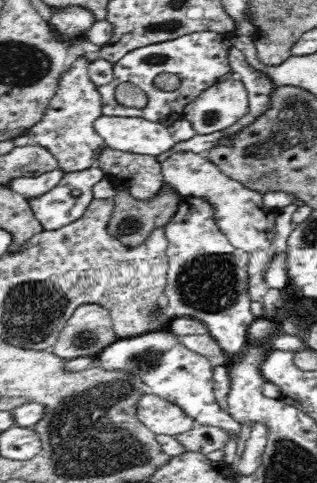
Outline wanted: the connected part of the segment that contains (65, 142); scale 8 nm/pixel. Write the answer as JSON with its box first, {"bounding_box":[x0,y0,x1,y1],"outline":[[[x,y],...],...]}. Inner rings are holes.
{"bounding_box":[27,53,108,173],"outline":[[[84,53],[72,62],[67,72],[60,77],[59,88],[49,102],[44,116],[27,131],[28,136],[36,144],[54,155],[58,167],[65,173],[95,166],[99,152],[108,147],[93,127],[94,121],[103,114],[98,87],[88,76],[88,64],[91,58]]]}

